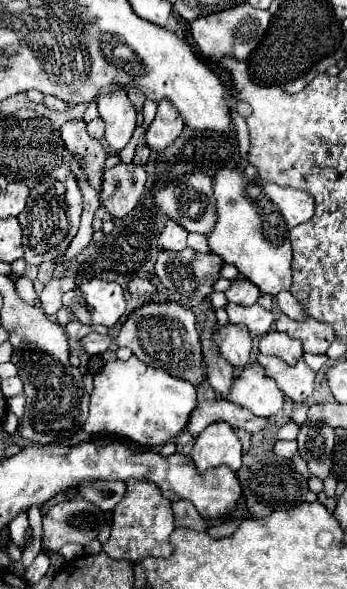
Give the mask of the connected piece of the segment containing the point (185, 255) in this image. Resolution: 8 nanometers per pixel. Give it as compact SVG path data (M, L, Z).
M185 248L179 254L174 251L161 250L157 256L155 272L173 302L187 306L187 308L195 308L213 292L213 284L219 278L221 266L223 266L223 260L217 254L199 254L193 248Z

